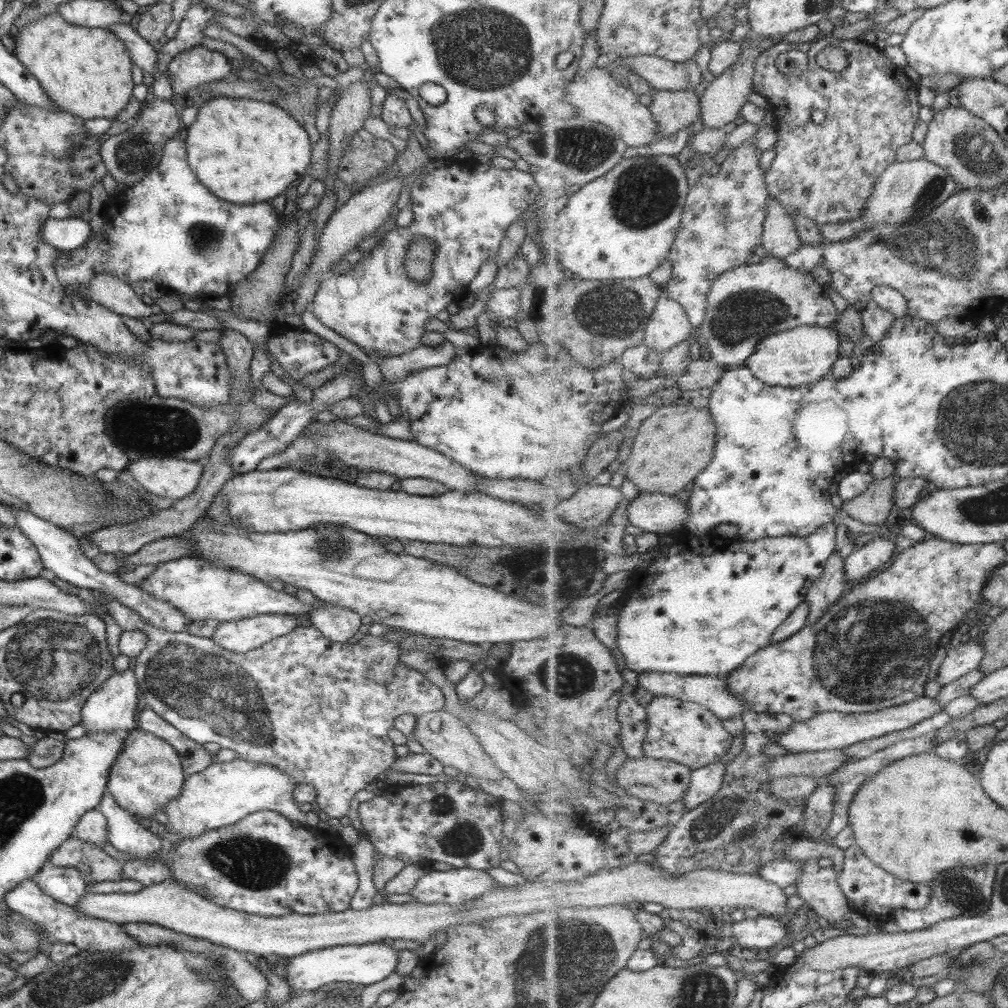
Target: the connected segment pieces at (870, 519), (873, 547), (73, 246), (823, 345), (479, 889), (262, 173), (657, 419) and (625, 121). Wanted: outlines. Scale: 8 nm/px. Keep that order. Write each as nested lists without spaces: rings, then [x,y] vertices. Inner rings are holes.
[[[893,474],[873,481],[863,494],[844,499],[841,510],[865,524],[883,525],[893,506],[896,506],[896,484],[899,479],[897,474]]]
[[[893,534],[890,541],[875,537],[846,556],[845,564],[849,584],[853,585],[855,580],[861,580],[863,576],[875,572],[877,568],[881,568],[885,562],[891,560],[891,556],[895,554],[895,536]]]
[[[85,217],[49,218],[41,227],[41,238],[60,251],[78,250],[88,243],[91,229]]]
[[[797,327],[783,331],[761,340],[754,355],[745,364],[757,378],[772,386],[799,388],[815,384],[825,376],[831,375],[835,362],[841,358],[839,332],[829,327]]]
[[[457,868],[445,872],[425,872],[409,894],[413,896],[413,901],[421,904],[460,907],[497,887],[486,871]]]
[[[213,97],[208,101],[205,101],[197,111],[195,120],[187,128],[187,136],[185,136],[185,148],[186,148],[186,161],[191,170],[195,173],[195,176],[199,178],[199,182],[209,192],[213,192],[217,198],[225,200],[225,202],[233,202],[233,204],[257,204],[257,202],[269,202],[272,198],[275,198],[277,194],[284,194],[285,188],[293,182],[298,180],[310,163],[311,148],[309,147],[310,142],[305,132],[305,129],[295,121],[293,118],[289,118],[283,110],[275,108],[272,103],[261,102],[253,99],[245,98],[227,98],[227,97]]]
[[[669,405],[642,422],[623,467],[625,479],[645,493],[675,494],[694,482],[713,462],[717,425],[709,408]]]
[[[593,67],[579,71],[569,83],[566,92],[567,100],[576,108],[577,114],[587,120],[604,124],[615,131],[629,146],[647,146],[656,141],[660,129],[653,116],[652,109],[641,104],[638,94],[631,88],[624,88],[619,81],[611,77],[606,67]]]

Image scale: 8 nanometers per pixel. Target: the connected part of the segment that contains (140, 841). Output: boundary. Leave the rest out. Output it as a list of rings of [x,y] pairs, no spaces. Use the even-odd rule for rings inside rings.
[[[103,791],[97,808],[105,818],[107,843],[115,850],[132,854],[137,859],[150,858],[161,851],[164,840],[135,822],[125,809],[119,808],[109,791]]]

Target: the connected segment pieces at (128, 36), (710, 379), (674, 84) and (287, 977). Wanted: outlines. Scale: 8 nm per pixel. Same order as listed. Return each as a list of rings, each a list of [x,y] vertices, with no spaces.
[[[129,23],[110,24],[106,29],[124,44],[133,64],[150,74],[156,73],[156,53],[153,47],[143,40]]]
[[[710,358],[707,360],[695,360],[687,368],[685,374],[677,378],[677,388],[681,391],[697,392],[703,388],[712,389],[716,382],[725,376],[731,366],[721,365],[721,363]]]
[[[655,55],[626,57],[626,64],[639,76],[650,82],[655,90],[678,91],[694,89],[701,79],[710,81],[709,76],[700,74],[695,59],[673,62]]]
[[[386,942],[361,944],[353,946],[335,946],[321,948],[313,952],[303,952],[301,956],[286,959],[284,980],[296,992],[305,993],[317,990],[331,982],[351,984],[373,984],[383,980],[388,974],[394,972],[398,951],[389,948]]]

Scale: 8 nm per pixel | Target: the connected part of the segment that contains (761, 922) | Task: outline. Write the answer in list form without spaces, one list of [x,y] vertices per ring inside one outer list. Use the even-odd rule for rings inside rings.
[[[759,914],[753,919],[743,919],[731,923],[733,938],[747,949],[771,950],[786,940],[787,927],[781,917]]]

